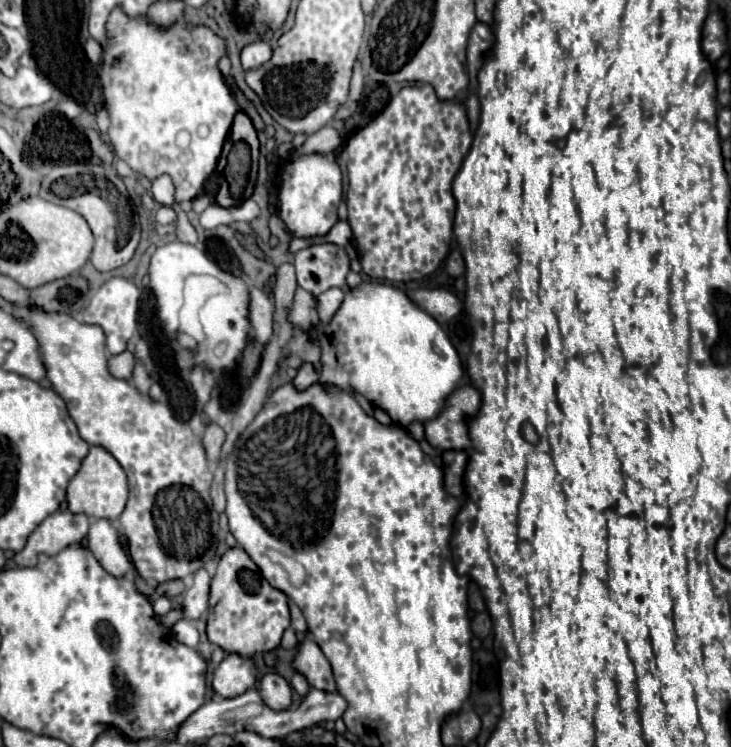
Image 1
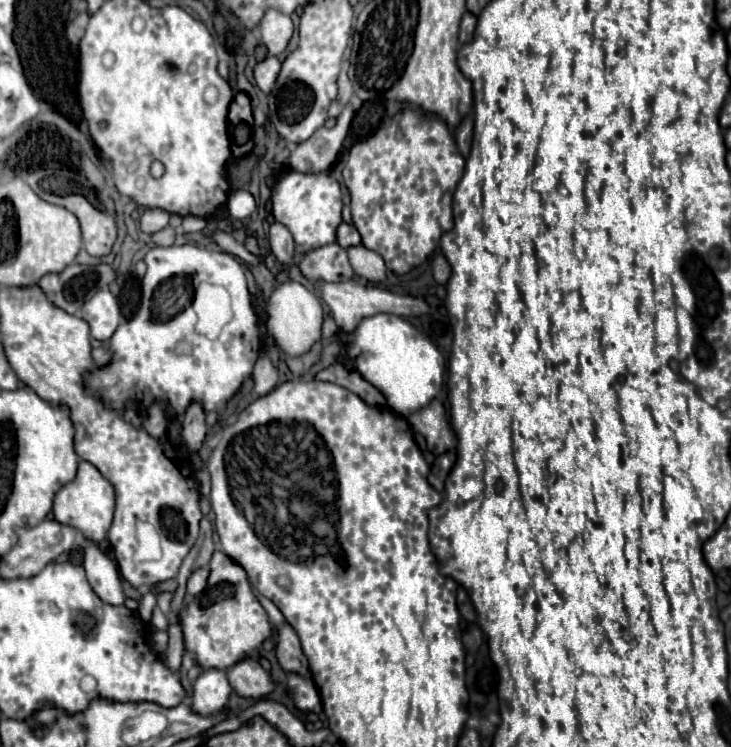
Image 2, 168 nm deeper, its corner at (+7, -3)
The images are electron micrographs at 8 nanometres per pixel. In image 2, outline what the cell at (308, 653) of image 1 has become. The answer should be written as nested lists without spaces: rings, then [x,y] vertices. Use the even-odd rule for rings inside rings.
[[[284,623],[278,629],[278,643],[276,643],[276,657],[280,661],[280,665],[284,667],[284,671],[296,671],[304,677],[310,677],[308,671],[308,661],[304,659],[302,647],[300,647],[300,639],[294,633],[294,629]]]

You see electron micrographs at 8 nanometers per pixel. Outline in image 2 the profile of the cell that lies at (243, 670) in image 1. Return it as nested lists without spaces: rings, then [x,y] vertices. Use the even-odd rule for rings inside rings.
[[[206,669],[194,681],[192,709],[202,717],[214,715],[224,709],[230,695],[232,695],[232,687],[226,679],[226,673],[218,669]]]

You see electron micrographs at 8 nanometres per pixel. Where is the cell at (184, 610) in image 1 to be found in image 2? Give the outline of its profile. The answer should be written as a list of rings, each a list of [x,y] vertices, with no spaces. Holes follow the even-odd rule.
[[[206,567],[196,569],[188,579],[188,593],[198,595],[200,591],[204,591],[204,587],[208,583],[208,575],[210,575],[210,569],[206,569]]]

